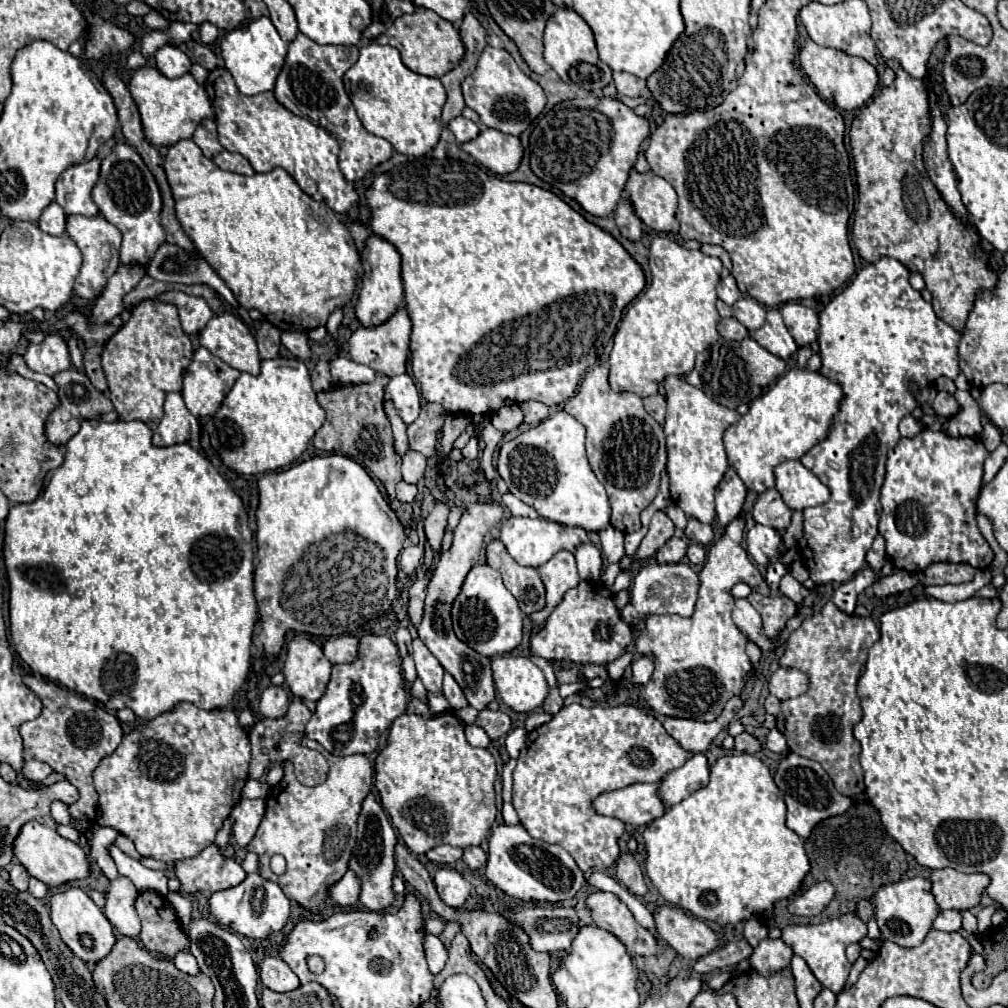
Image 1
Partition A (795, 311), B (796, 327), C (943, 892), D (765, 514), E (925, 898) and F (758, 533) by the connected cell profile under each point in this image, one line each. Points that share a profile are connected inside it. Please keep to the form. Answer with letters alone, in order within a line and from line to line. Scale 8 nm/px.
A B
C
D
E
F

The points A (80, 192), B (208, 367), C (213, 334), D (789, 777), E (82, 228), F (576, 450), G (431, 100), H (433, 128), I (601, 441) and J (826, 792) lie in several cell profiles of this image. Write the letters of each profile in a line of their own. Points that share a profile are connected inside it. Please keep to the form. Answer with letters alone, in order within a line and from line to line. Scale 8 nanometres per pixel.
A
B
C
D J
E
F
G H
I

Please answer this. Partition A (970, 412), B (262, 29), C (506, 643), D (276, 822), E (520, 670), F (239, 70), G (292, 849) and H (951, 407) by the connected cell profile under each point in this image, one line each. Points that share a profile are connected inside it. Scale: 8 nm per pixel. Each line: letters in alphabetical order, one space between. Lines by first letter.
A
B F
C
D G
E
H

